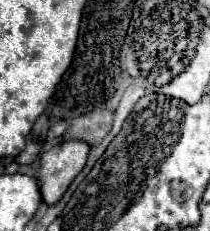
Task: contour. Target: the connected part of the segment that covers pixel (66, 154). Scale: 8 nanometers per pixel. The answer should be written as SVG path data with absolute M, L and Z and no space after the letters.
M70 140L66 144L56 144L42 154L38 166L38 186L44 204L54 206L62 198L70 182L84 168L88 152L88 144Z

